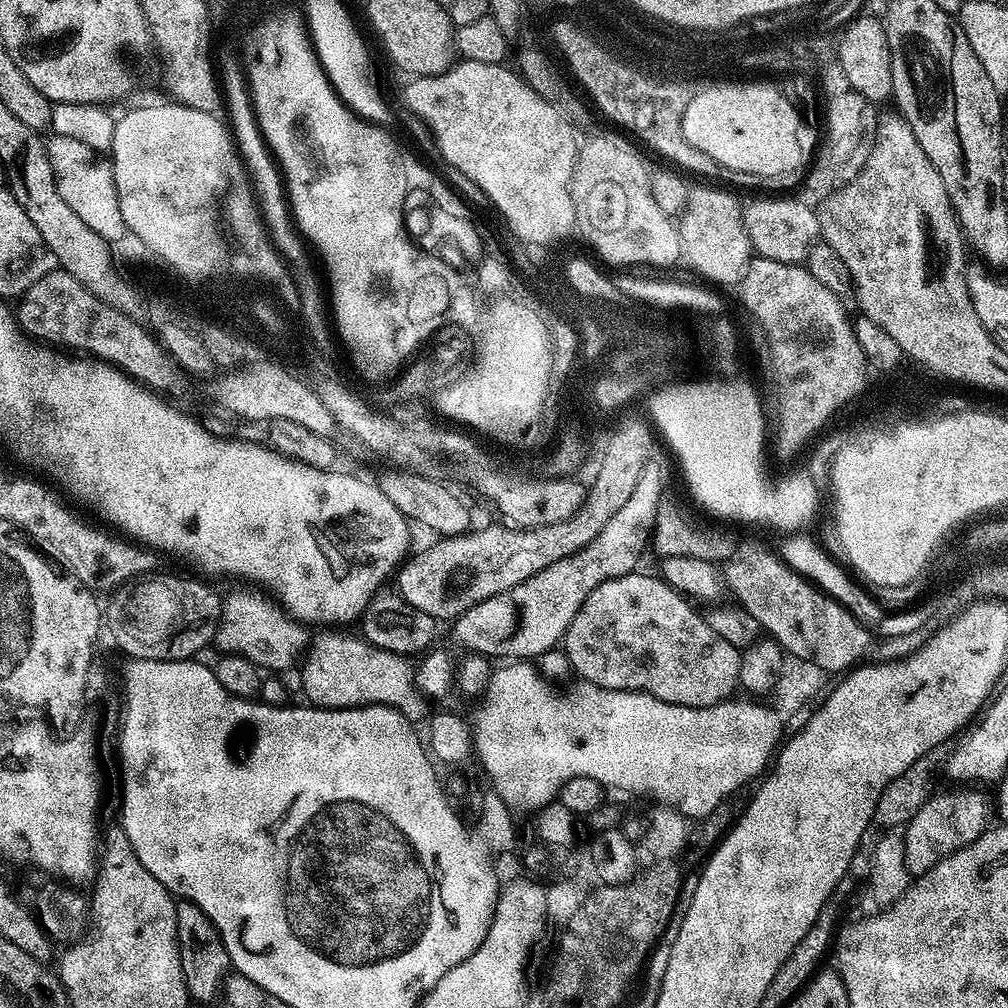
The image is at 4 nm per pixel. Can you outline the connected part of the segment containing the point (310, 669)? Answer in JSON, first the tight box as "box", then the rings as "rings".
{"box":[303,628,416,715],"rings":[[[322,628],[311,637],[303,664],[303,693],[311,705],[322,708],[360,708],[362,705],[384,704],[398,709],[404,715],[411,715],[415,698],[416,673],[413,663],[407,658],[390,651],[382,651],[361,637],[354,638],[343,634],[340,628]]]}

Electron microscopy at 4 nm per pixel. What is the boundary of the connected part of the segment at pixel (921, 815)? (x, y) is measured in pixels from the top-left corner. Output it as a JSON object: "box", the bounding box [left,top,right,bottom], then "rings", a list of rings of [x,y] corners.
{"box":[902,788,990,877],"rings":[[[962,788],[946,794],[931,795],[905,825],[902,837],[905,844],[905,862],[911,877],[924,876],[941,860],[962,849],[981,836],[989,825],[990,804],[972,788]]]}

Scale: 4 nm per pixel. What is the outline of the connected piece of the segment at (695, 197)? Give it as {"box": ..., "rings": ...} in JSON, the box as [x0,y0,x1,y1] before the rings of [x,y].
{"box":[682,188,754,285],"rings":[[[696,188],[690,192],[690,211],[682,222],[682,252],[696,267],[700,276],[713,285],[739,285],[754,259],[754,243],[745,223],[745,209],[731,196],[733,193],[719,192],[716,188]]]}

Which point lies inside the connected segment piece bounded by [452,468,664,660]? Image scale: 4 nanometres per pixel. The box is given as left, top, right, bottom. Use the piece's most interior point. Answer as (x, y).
(530, 619)

